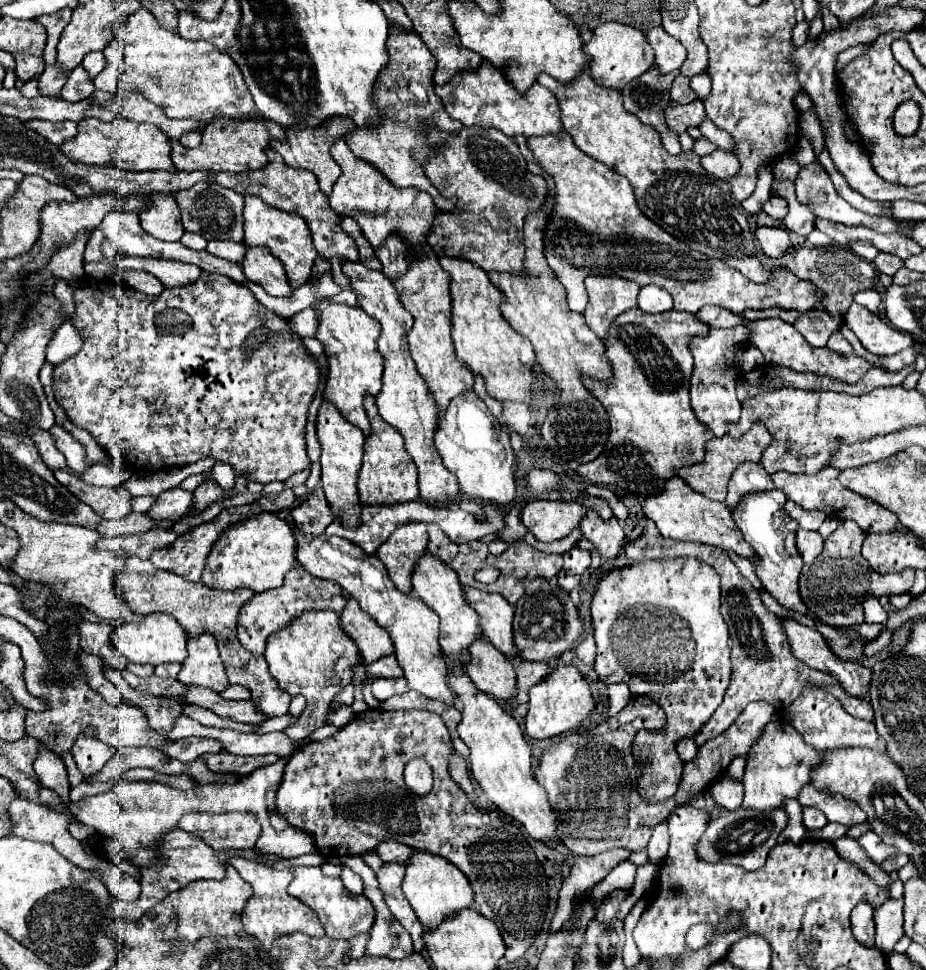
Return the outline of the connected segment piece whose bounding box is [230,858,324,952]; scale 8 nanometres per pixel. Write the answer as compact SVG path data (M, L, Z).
M232 858L230 860L232 866L240 872L240 876L254 888L254 896L250 898L250 902L246 904L244 912L242 912L242 922L244 922L244 930L252 936L256 936L256 940L260 940L260 948L264 952L268 952L268 948L272 948L272 940L292 934L292 932L304 932L308 936L324 936L324 926L320 924L318 916L312 912L312 908L304 906L300 900L292 898L286 888L292 882L294 872L292 870L274 870L268 868L264 864L258 862L248 862L244 858Z

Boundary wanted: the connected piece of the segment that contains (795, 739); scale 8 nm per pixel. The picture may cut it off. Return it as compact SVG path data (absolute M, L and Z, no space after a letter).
M786 720L770 722L764 732L758 736L756 744L750 750L744 772L744 802L742 808L754 810L774 810L780 808L782 798L794 798L804 784L810 782L810 770L822 760L822 754L808 744L802 736L796 734L792 724Z

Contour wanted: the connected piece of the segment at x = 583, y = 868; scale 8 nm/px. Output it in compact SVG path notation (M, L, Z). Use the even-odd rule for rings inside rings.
M618 854L578 856L572 864L570 876L562 884L550 934L560 930L560 926L568 920L568 916L572 916L572 908L576 904L576 898L582 892L586 892L588 888L592 888L592 884L598 884L598 880L602 880L618 862L622 862L626 858L628 858L628 854L622 854L622 856L618 856Z

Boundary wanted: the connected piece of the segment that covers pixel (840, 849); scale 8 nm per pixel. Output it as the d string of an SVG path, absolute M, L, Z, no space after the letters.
M842 837L834 842L834 846L838 854L846 860L852 860L854 864L858 864L878 886L888 886L890 874L886 870L882 870L880 864L876 864L864 850L862 846L854 840L854 838Z

